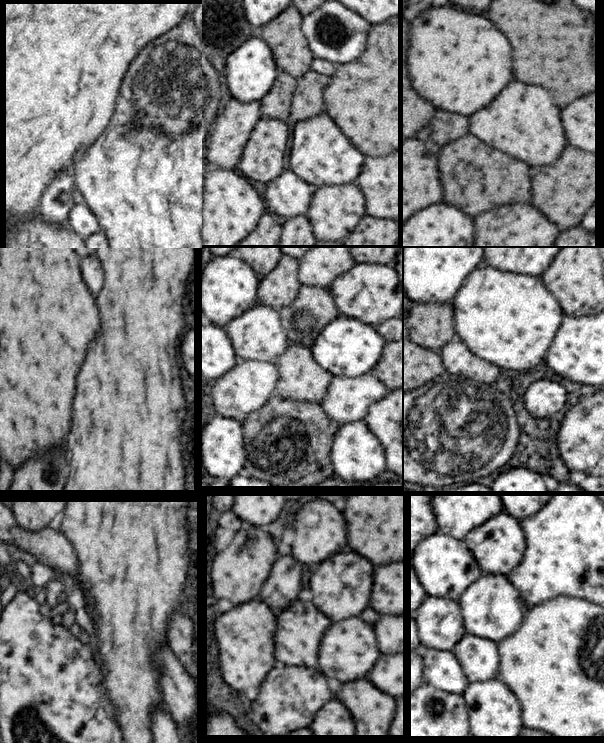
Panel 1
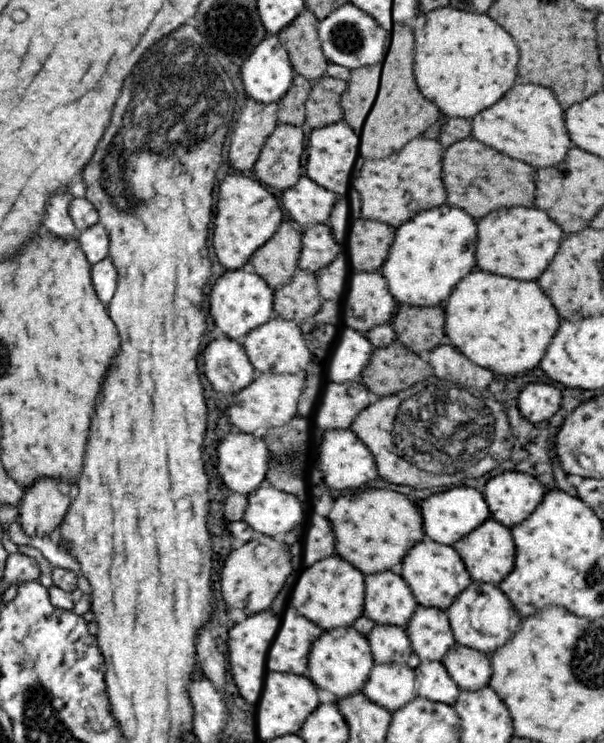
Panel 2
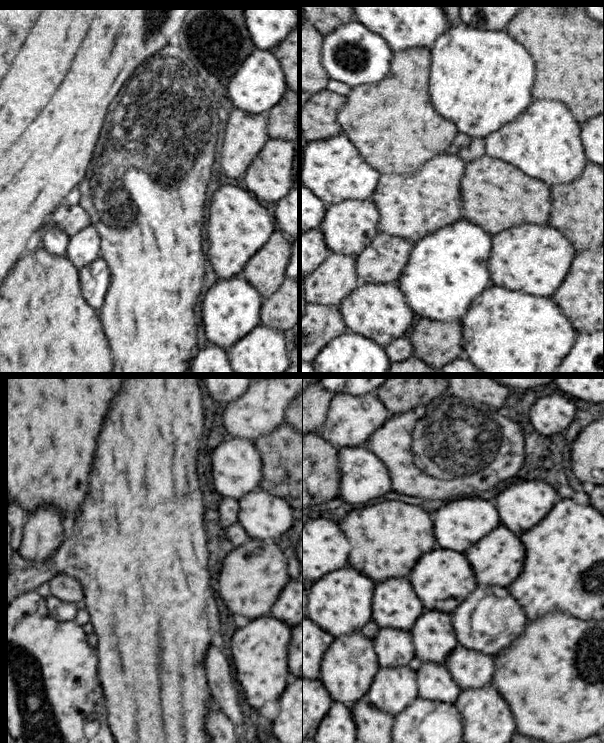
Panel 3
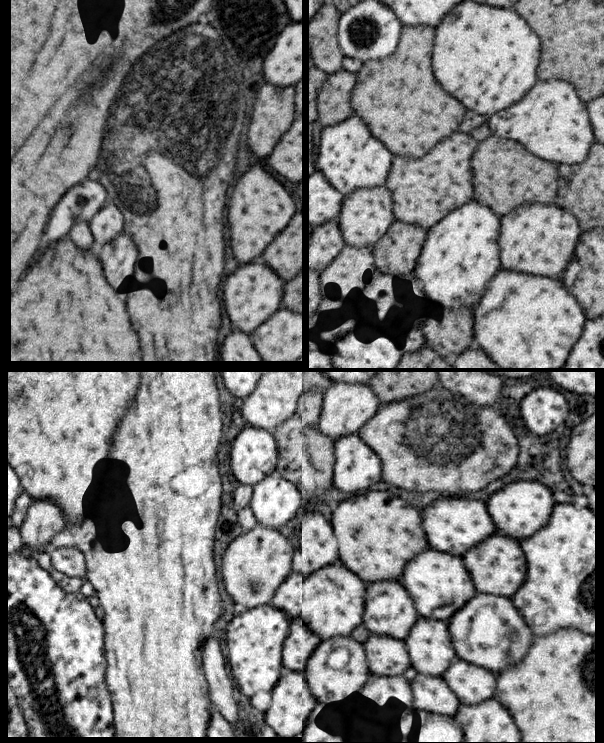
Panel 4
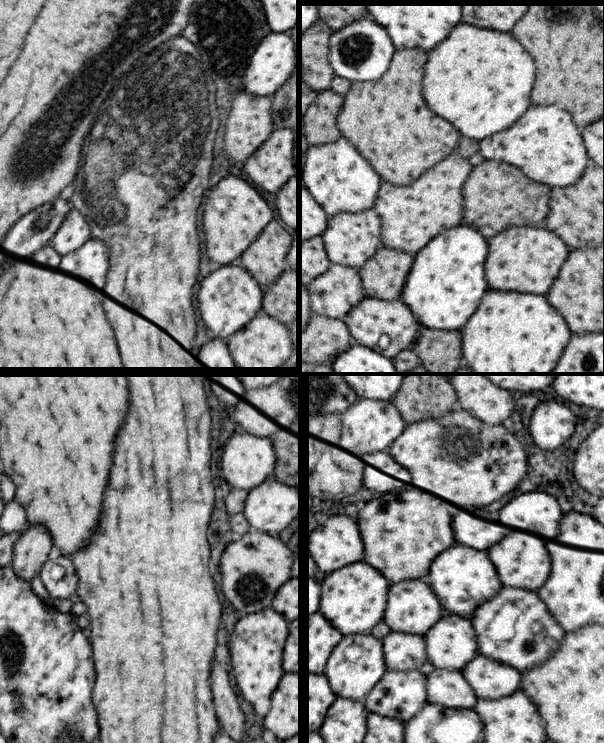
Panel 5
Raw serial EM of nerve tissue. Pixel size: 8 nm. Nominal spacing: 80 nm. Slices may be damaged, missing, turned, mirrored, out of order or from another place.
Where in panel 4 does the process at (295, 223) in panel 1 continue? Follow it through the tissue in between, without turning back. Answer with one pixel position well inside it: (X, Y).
(325, 246)

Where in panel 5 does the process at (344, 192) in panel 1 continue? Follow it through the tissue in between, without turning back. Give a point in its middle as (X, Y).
(349, 239)

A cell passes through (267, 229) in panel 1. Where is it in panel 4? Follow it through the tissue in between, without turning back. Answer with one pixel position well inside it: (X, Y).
(288, 255)

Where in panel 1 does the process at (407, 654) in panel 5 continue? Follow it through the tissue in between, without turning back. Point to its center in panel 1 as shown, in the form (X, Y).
(394, 633)

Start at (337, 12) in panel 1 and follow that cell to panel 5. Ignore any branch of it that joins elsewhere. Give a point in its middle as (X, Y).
(362, 51)

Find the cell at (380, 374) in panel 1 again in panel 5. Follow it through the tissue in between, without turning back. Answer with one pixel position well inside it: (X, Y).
(423, 396)

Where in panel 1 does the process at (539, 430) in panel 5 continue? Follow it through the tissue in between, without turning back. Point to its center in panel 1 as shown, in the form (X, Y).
(543, 399)

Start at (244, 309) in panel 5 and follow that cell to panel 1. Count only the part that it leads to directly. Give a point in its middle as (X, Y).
(227, 290)

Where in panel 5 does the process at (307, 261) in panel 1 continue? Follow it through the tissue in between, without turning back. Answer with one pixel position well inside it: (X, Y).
(331, 295)

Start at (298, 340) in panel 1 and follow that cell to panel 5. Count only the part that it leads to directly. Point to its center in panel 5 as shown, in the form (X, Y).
(324, 337)

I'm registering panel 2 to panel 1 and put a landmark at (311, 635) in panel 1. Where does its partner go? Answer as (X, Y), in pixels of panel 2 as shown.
(296, 642)

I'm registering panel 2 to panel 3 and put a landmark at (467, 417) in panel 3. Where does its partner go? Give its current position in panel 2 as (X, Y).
(456, 405)

